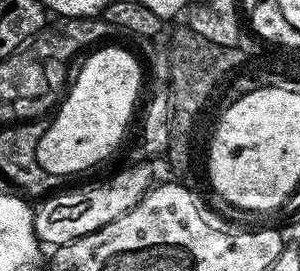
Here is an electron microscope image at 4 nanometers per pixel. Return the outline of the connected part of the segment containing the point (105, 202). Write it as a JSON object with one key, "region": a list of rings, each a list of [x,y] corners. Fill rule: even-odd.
{"region":[[[130,166],[127,170],[120,171],[111,182],[98,182],[95,186],[82,186],[79,190],[63,189],[61,192],[51,193],[45,199],[47,202],[34,211],[34,231],[38,241],[50,248],[67,246],[80,236],[88,236],[104,228],[104,224],[112,224],[112,220],[131,210],[155,182],[152,167]]]}

